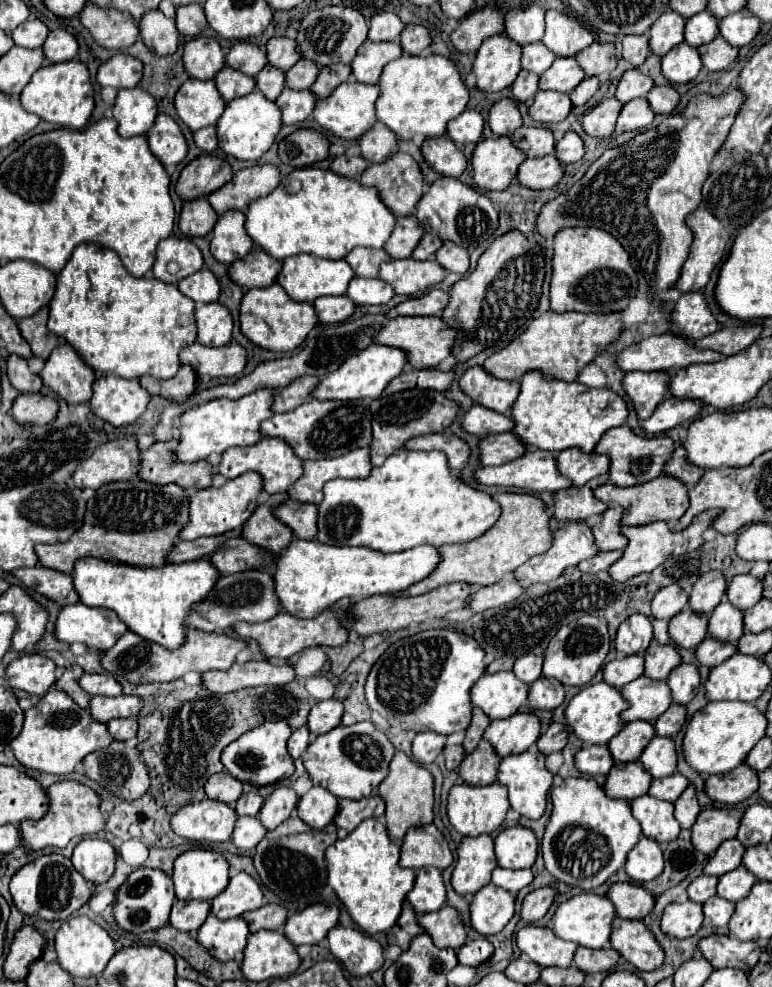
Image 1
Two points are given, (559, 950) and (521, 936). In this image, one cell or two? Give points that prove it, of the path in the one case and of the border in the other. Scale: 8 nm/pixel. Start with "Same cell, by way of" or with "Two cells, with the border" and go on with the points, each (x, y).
Same cell, by way of (540, 944)

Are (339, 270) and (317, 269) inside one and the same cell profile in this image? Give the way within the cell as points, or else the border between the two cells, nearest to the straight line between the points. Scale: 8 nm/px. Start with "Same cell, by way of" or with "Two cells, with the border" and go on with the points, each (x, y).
Same cell, by way of (328, 271)

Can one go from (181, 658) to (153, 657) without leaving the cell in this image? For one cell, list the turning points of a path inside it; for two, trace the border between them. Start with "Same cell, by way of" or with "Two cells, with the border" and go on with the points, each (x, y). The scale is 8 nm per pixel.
Same cell, by way of (183, 662)

